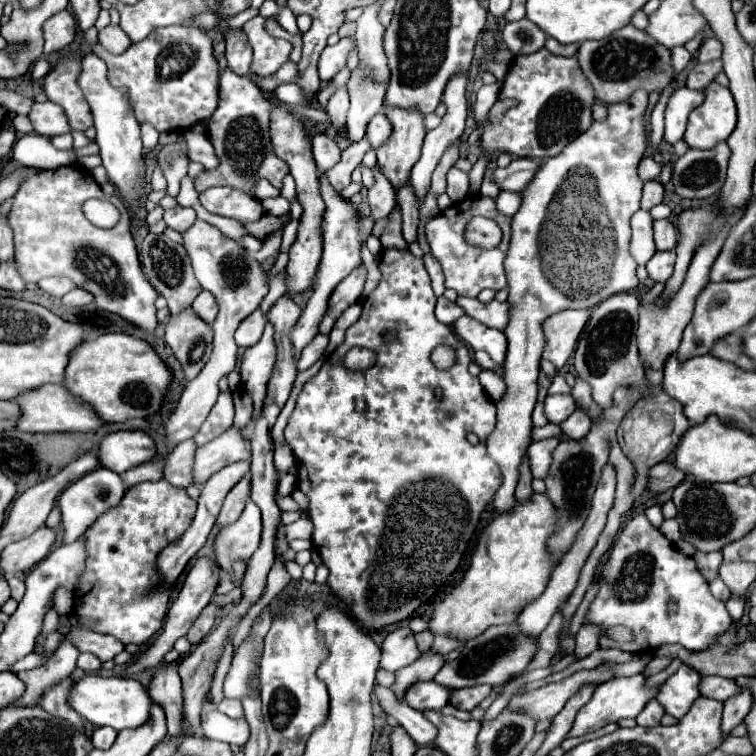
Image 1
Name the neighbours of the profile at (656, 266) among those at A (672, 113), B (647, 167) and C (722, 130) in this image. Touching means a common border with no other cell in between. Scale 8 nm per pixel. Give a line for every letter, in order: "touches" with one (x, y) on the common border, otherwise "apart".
A: apart
B: apart
C: apart

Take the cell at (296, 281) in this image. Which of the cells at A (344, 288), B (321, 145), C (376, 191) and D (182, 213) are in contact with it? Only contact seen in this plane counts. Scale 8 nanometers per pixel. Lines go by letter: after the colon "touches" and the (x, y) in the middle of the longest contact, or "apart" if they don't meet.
A: apart
B: touches (313, 155)
C: apart
D: apart

